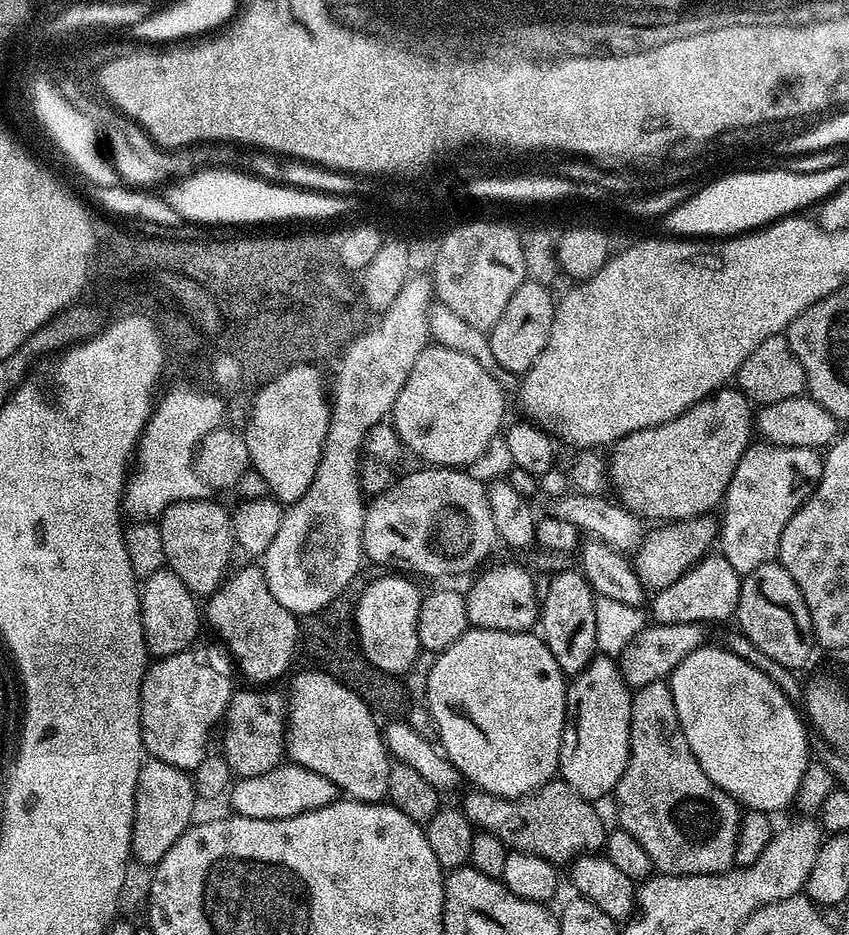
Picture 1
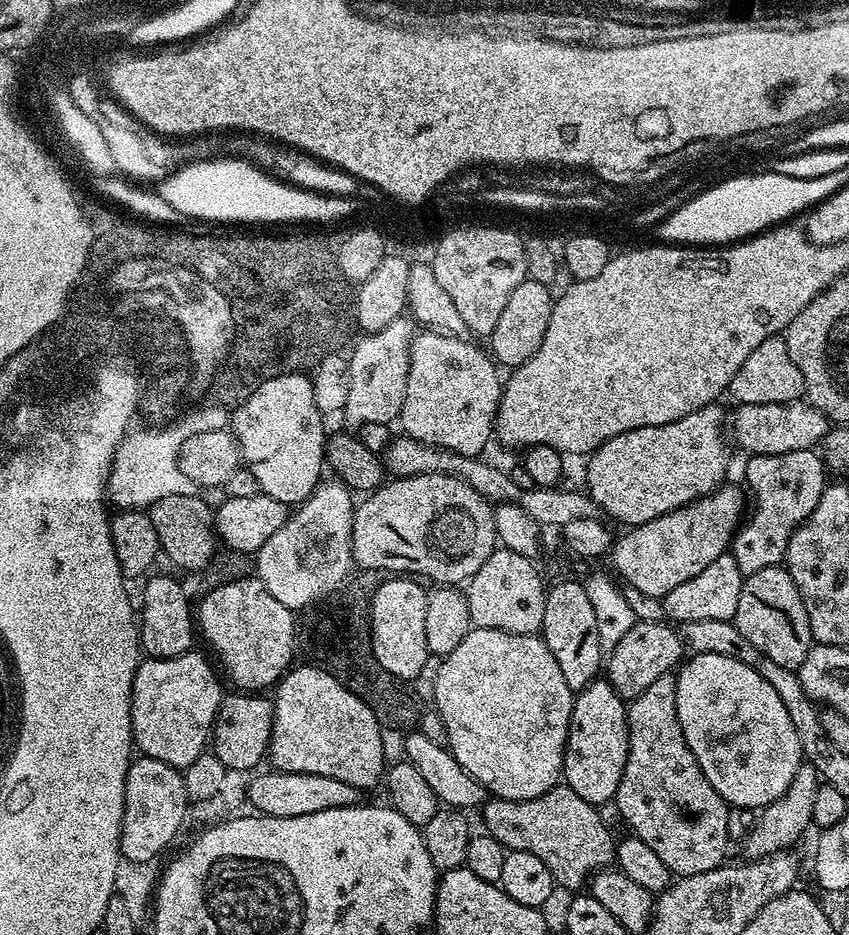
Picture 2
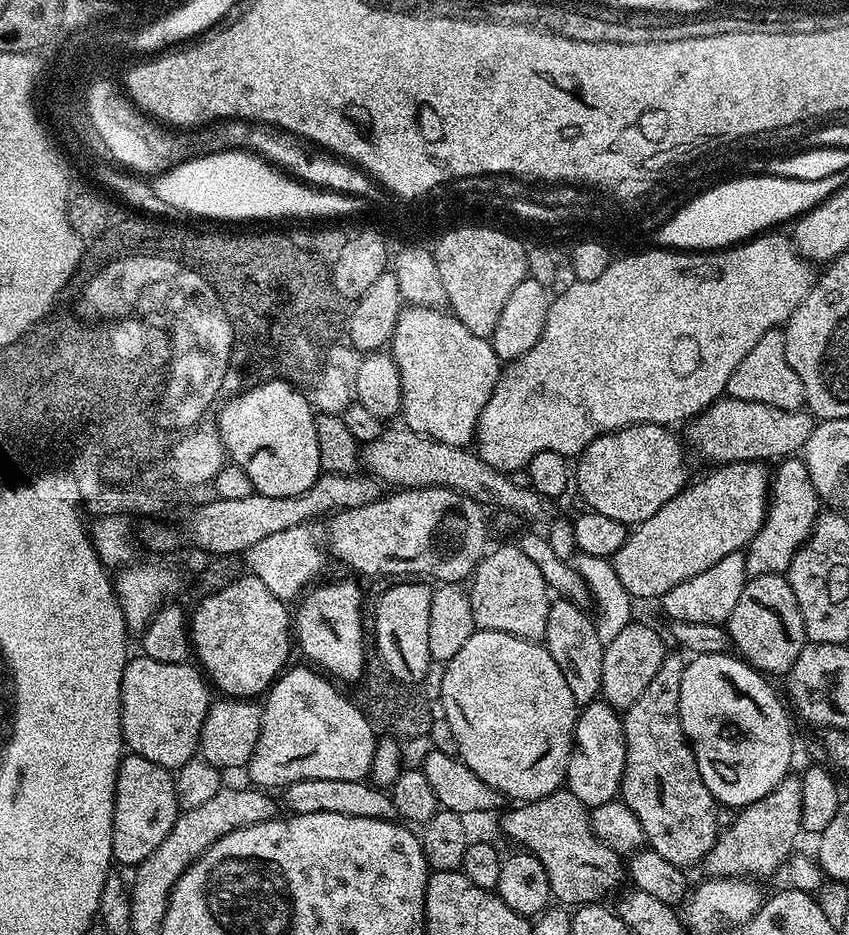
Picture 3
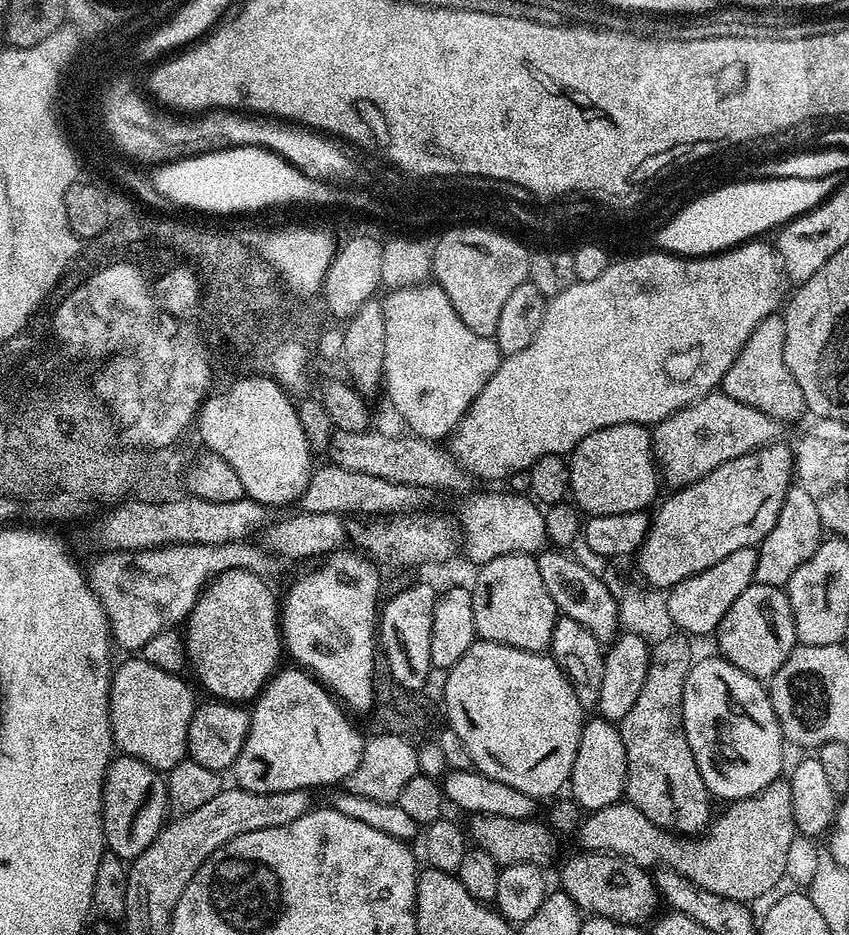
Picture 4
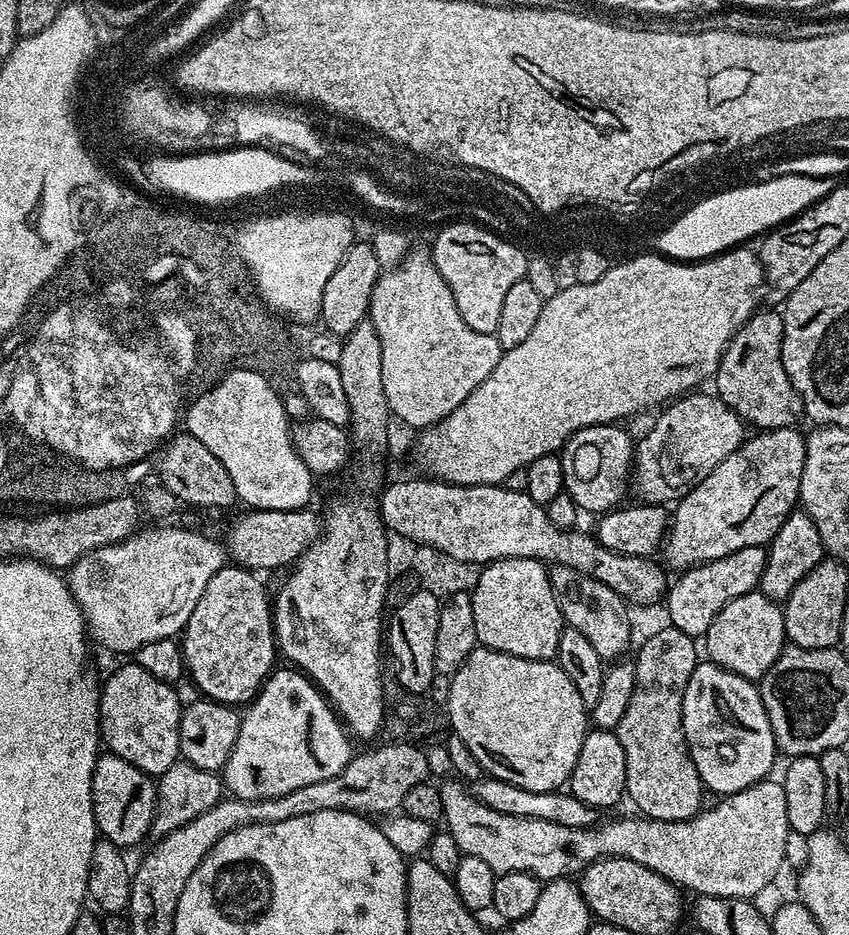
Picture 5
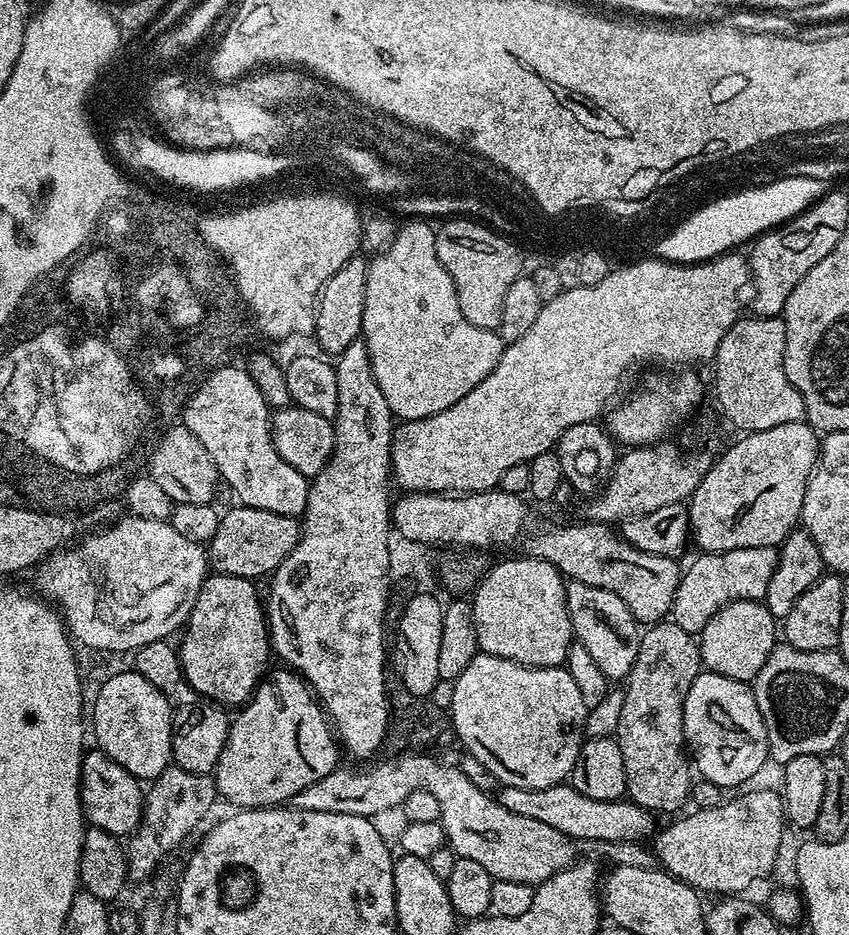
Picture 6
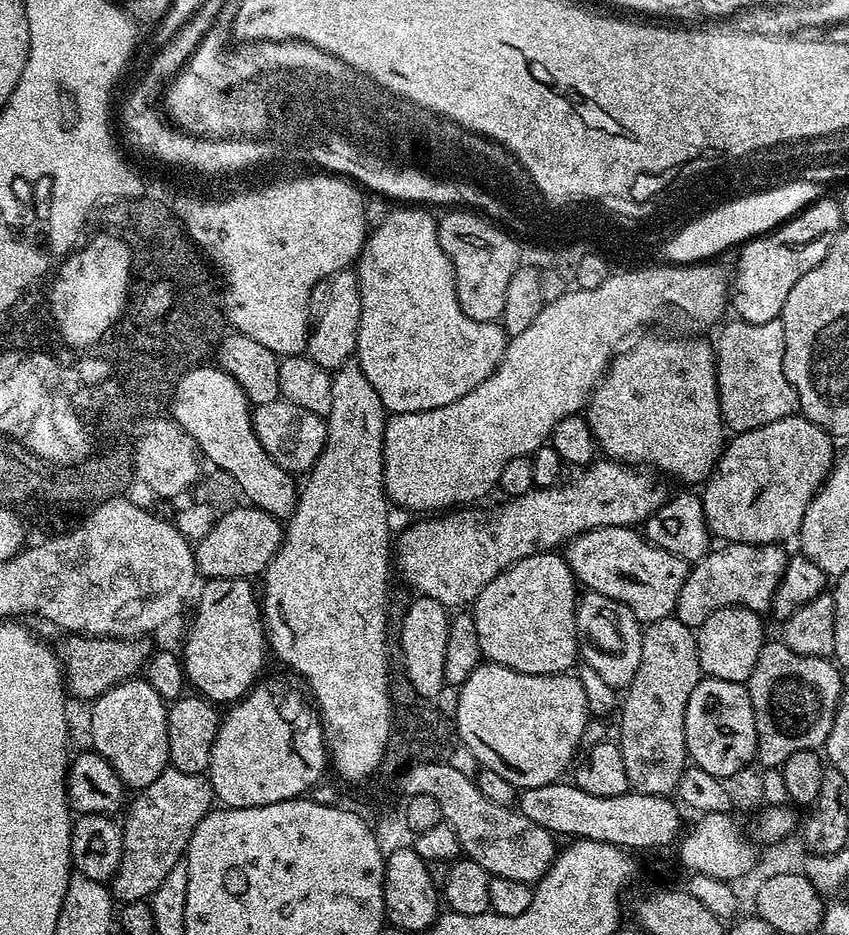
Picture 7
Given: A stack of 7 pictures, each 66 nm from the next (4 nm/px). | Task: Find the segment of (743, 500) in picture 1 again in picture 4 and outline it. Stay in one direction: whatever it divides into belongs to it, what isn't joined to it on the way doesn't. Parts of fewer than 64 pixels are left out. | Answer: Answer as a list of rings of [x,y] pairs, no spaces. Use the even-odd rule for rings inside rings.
[[[792,486],[782,502],[778,520],[774,528],[756,548],[758,566],[754,566],[754,581],[762,586],[784,588],[790,582],[794,570],[802,566],[802,562],[814,555],[820,541],[825,539],[826,529],[818,518],[818,506],[810,499],[810,494],[799,486]]]

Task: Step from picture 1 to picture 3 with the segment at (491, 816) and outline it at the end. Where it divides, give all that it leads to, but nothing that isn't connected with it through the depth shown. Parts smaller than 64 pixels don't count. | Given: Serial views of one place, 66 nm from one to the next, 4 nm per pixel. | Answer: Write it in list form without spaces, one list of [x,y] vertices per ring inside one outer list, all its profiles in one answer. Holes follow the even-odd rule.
[[[551,792],[537,800],[520,802],[510,808],[499,817],[501,830],[516,846],[531,852],[539,858],[542,866],[546,866],[550,890],[561,905],[579,906],[607,901],[608,892],[625,883],[625,861],[594,834],[590,809],[578,802],[572,792]]]

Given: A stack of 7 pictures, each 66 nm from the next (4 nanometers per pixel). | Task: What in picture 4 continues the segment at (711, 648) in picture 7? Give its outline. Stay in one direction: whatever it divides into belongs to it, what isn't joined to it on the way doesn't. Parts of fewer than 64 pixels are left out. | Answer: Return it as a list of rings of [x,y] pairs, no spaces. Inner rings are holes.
[[[752,583],[738,594],[734,606],[726,610],[722,622],[716,628],[714,641],[720,647],[719,655],[738,670],[764,682],[782,670],[782,662],[790,658],[797,646],[794,630],[794,610],[790,610],[790,598],[784,588]]]

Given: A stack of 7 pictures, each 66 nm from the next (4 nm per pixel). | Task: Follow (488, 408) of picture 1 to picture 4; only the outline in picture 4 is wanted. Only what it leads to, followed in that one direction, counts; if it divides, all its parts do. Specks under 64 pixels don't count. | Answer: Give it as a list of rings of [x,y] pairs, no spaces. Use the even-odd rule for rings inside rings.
[[[425,282],[416,284],[409,288],[394,288],[387,293],[388,297],[383,297],[384,317],[386,318],[386,358],[384,359],[384,383],[383,391],[388,391],[388,400],[392,403],[392,408],[398,415],[404,419],[404,424],[409,433],[414,436],[420,436],[424,440],[440,442],[451,437],[456,431],[456,427],[462,422],[464,415],[468,413],[468,407],[474,402],[474,398],[478,398],[478,394],[482,394],[482,386],[486,386],[486,382],[490,382],[490,378],[498,370],[502,353],[500,347],[497,346],[495,339],[491,336],[479,336],[474,334],[474,330],[470,330],[470,326],[466,326],[466,322],[462,322],[462,318],[458,318],[458,314],[454,310],[454,306],[450,302],[450,298],[446,298],[446,294],[440,289],[439,284],[435,282]]]

